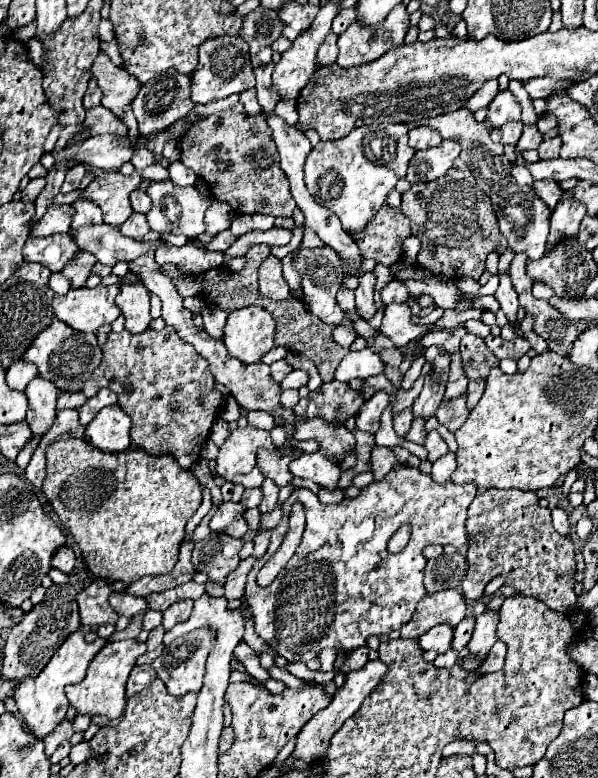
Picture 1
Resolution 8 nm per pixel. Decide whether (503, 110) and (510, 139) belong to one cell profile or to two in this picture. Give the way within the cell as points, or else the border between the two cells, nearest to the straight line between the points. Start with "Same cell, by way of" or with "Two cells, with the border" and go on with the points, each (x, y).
Two cells, with the border (491, 128), (500, 128), (504, 126), (504, 123), (521, 120)

